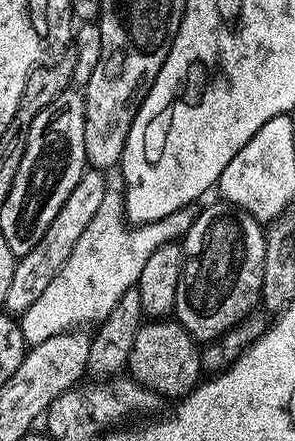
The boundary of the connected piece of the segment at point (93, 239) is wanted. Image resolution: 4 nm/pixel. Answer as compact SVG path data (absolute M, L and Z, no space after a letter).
M106 187L103 202L99 210L95 210L95 218L91 218L79 242L75 242L75 250L71 250L71 258L67 258L63 270L51 278L51 286L43 290L40 298L20 313L19 323L26 345L47 342L47 338L55 334L72 332L89 326L85 324L92 325L104 320L107 314L111 314L115 302L119 302L119 298L123 298L123 294L136 285L147 258L151 258L159 246L184 237L197 213L198 209L190 206L180 208L175 214L154 224L127 226L122 189Z

